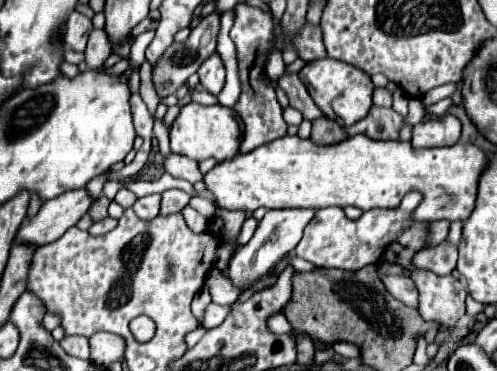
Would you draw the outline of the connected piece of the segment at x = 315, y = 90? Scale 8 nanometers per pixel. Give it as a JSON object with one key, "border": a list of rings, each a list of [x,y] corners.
{"border":[[[331,58],[311,60],[301,68],[299,78],[305,82],[305,86],[313,98],[313,102],[319,106],[319,110],[327,118],[339,122],[339,126],[343,126],[343,128],[365,118],[373,104],[371,102],[371,96],[373,96],[371,78],[363,70],[353,70],[353,66],[345,66],[343,62],[337,62]]]}

